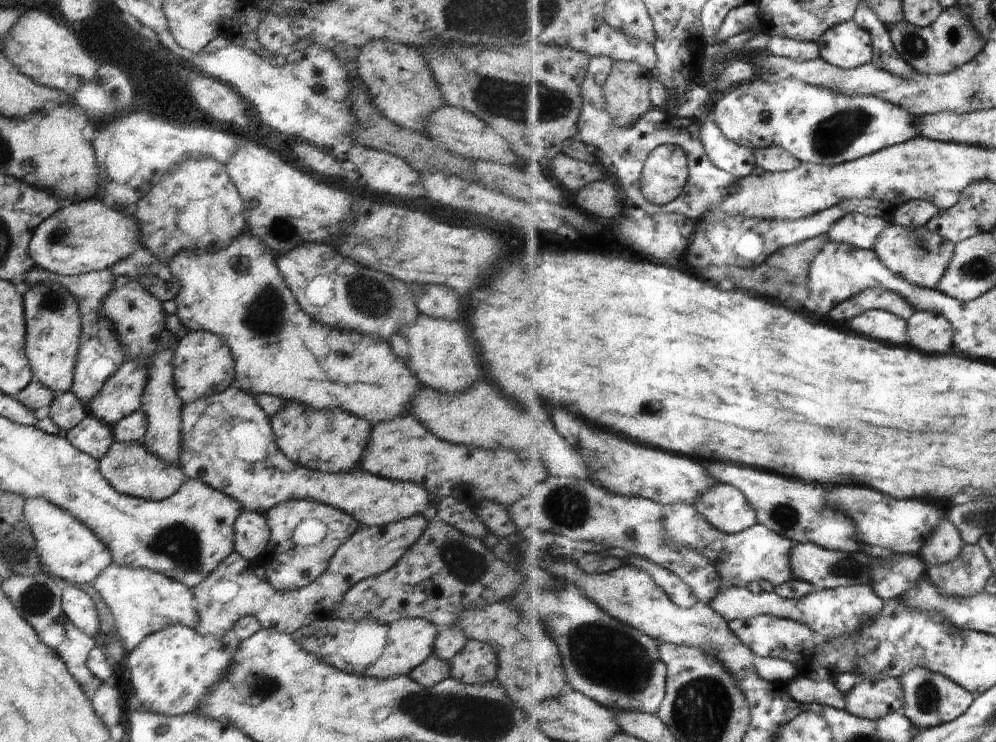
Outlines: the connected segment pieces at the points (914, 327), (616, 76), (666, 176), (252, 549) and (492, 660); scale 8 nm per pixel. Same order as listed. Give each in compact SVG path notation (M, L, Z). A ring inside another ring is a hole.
M916 311L909 320L910 340L922 352L948 354L955 342L955 330L948 317L932 311Z
M636 61L613 64L605 93L608 110L621 127L638 123L654 107L652 79L654 72Z
M662 145L647 160L642 186L652 202L668 204L684 192L690 179L688 153L678 145Z
M242 510L233 524L233 531L234 550L249 563L263 554L270 540L266 517L258 511Z
M468 639L449 666L451 677L467 685L492 682L496 680L499 669L493 648L476 639Z

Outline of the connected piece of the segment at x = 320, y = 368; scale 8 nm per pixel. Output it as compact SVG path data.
M247 230L237 236L229 245L220 247L212 252L197 251L196 249L182 249L178 251L169 262L169 269L172 276L179 284L179 291L174 298L178 311L176 316L184 326L184 331L208 331L218 336L229 346L235 364L234 378L238 382L238 388L249 395L274 395L284 401L296 401L303 406L312 407L316 410L338 407L350 412L350 414L365 418L373 426L382 421L392 420L400 415L409 414L410 403L417 395L422 384L417 376L405 365L405 362L394 352L394 349L384 339L366 336L354 331L343 331L334 327L327 327L308 316L302 308L298 307L295 294L290 290L282 272L280 272L275 256L272 251L264 246L263 242Z

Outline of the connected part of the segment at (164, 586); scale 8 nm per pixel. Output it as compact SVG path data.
M110 563L91 582L92 588L104 599L115 620L116 638L126 650L136 648L149 634L170 625L183 624L194 628L198 622L196 602L185 584L150 569L130 568Z

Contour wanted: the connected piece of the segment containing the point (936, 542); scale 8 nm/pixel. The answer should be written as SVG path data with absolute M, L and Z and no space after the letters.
M950 520L942 522L934 533L934 538L931 538L929 542L930 544L924 548L920 556L930 568L954 562L959 556L962 556L962 548L967 544L960 529Z

